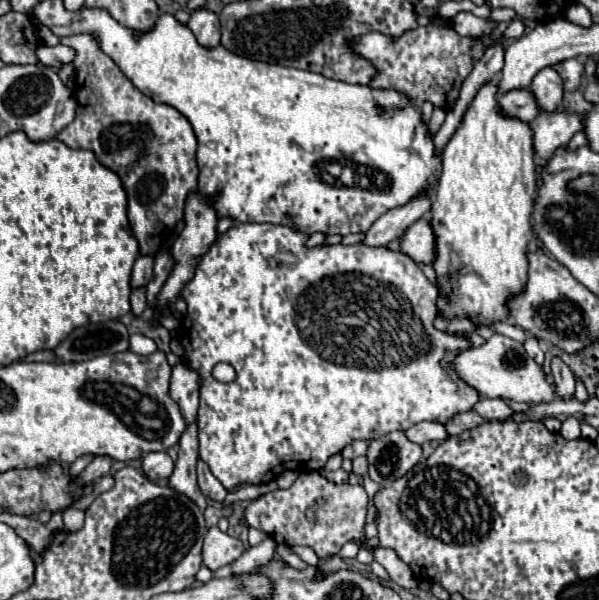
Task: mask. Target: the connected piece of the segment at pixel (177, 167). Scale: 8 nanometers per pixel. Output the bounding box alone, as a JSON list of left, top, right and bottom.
[57,34,197,256]

